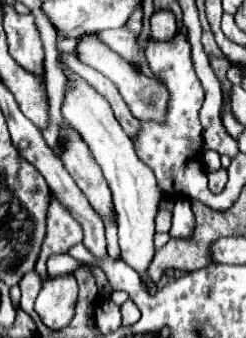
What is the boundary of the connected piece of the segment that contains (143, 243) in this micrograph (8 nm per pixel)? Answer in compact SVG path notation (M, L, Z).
M63 67L67 83L65 83L65 97L61 105L61 115L65 123L69 123L81 139L87 143L89 151L93 153L93 159L103 169L103 175L113 191L113 205L117 211L117 227L119 227L119 247L121 247L121 259L131 265L141 279L147 279L147 267L153 259L153 235L155 235L155 215L157 215L157 203L161 201L161 193L157 191L157 181L153 171L139 161L139 157L133 151L133 143L129 135L121 129L121 125L115 121L109 101L99 95L87 81L83 81L77 73Z

